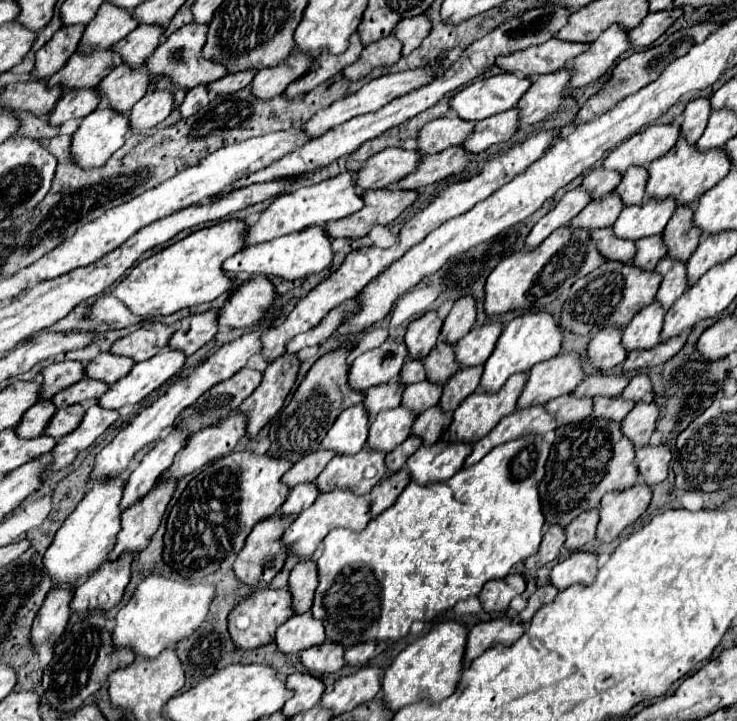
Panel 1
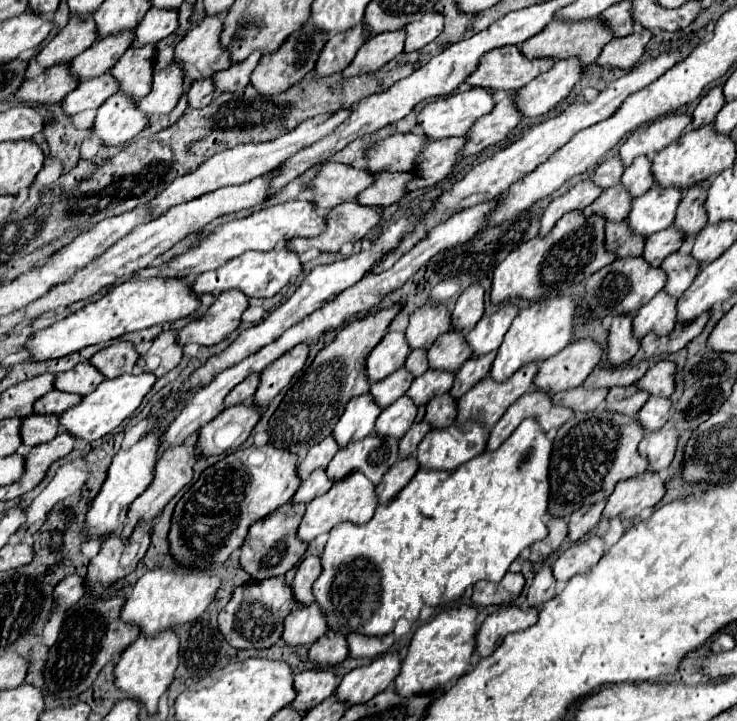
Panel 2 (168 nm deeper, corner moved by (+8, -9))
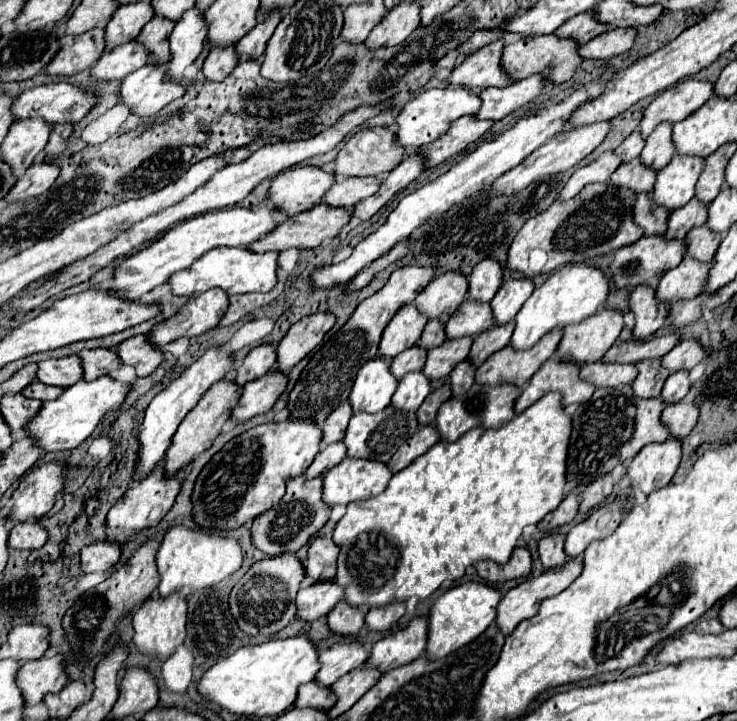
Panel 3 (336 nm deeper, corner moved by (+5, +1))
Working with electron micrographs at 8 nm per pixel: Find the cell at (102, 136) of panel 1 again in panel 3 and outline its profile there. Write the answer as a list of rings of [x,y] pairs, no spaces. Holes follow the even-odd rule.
[[[150,64],[128,74],[120,86],[120,102],[140,118],[156,116],[182,94],[184,88],[180,84],[162,84],[162,68],[150,68]]]

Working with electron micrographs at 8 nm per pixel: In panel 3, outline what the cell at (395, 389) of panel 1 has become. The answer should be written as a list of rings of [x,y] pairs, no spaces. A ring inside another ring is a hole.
[[[412,346],[410,350],[400,352],[396,358],[392,358],[390,372],[392,372],[392,376],[396,376],[396,380],[400,380],[408,372],[420,370],[424,366],[424,362],[426,362],[426,350],[422,350],[418,346]]]

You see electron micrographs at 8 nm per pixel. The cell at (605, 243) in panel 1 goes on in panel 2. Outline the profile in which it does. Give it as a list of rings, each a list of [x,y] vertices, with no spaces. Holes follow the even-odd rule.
[[[627,220],[623,222],[607,222],[605,228],[605,242],[607,250],[615,252],[619,258],[625,256],[641,256],[645,238],[639,238],[639,234],[631,234],[631,228],[627,226]]]

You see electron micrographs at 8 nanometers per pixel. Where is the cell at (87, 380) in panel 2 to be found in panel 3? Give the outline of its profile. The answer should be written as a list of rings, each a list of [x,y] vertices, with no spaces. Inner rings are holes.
[[[66,356],[60,360],[44,360],[38,364],[38,380],[52,386],[68,388],[82,380],[84,368],[80,356]]]

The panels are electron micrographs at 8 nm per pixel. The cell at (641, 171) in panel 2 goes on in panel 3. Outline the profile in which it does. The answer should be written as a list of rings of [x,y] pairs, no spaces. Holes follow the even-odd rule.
[[[658,124],[658,128],[646,138],[646,146],[640,154],[640,160],[646,168],[662,170],[674,156],[674,144],[672,144],[672,126],[670,124]]]

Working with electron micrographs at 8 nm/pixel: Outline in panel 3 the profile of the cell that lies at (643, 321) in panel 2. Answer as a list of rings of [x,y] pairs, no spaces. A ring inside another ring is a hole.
[[[684,258],[676,268],[668,270],[658,288],[656,300],[660,304],[672,304],[678,300],[690,300],[698,296],[698,288],[702,288],[702,280],[706,280],[706,272],[710,264],[700,264],[694,258]]]

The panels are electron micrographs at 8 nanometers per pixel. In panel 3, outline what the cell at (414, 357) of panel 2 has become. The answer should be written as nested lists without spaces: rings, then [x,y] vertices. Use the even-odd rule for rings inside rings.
[[[430,320],[430,322],[426,324],[422,336],[420,336],[418,346],[424,348],[424,350],[432,350],[432,348],[436,348],[438,344],[442,344],[444,340],[446,340],[444,326],[442,326],[440,322],[436,322],[436,320]]]

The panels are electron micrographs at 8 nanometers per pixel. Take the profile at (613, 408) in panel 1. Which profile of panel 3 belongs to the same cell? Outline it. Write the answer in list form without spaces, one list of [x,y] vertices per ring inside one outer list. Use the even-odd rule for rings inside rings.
[[[660,358],[638,362],[636,370],[638,370],[638,376],[630,384],[632,390],[634,390],[634,396],[638,396],[638,398],[658,398],[664,380],[670,376],[670,372],[660,366]]]

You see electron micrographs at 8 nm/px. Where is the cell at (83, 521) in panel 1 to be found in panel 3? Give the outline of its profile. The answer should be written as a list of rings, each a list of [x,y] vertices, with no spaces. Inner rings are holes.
[[[210,348],[206,350],[180,378],[176,378],[166,390],[162,390],[160,394],[154,396],[154,400],[150,402],[150,406],[146,408],[146,416],[144,416],[144,422],[142,422],[142,428],[138,432],[138,458],[136,458],[136,466],[134,466],[134,474],[132,474],[132,480],[130,484],[134,482],[140,482],[144,480],[152,470],[154,466],[164,458],[166,454],[166,448],[170,446],[172,442],[172,436],[178,428],[178,424],[184,420],[184,416],[198,404],[198,400],[202,398],[202,394],[218,380],[222,380],[228,372],[232,372],[236,366],[230,358],[230,354],[226,352],[220,352],[220,348]]]

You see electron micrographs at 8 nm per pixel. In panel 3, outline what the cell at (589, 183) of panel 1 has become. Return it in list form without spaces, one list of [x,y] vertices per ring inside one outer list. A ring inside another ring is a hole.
[[[634,130],[634,132],[632,132],[632,134],[630,134],[614,152],[620,156],[622,162],[630,162],[630,160],[634,160],[634,158],[640,156],[642,148],[644,148],[644,140],[642,140],[640,132]]]

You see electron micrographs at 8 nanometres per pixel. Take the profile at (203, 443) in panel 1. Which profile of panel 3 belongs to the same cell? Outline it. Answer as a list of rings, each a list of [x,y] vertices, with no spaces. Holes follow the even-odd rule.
[[[268,372],[258,380],[248,382],[242,388],[238,404],[232,410],[232,418],[238,422],[248,422],[250,418],[268,412],[278,396],[286,388],[286,376],[282,372]]]

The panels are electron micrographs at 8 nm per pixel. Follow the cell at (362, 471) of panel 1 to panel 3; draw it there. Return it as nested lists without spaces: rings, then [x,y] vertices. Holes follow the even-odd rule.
[[[388,406],[384,412],[378,412],[378,414],[360,412],[358,416],[350,418],[350,424],[344,436],[344,444],[348,448],[346,456],[388,462],[390,456],[394,456],[394,452],[416,432],[418,432],[418,422],[416,422],[414,412],[398,412],[392,406]]]

